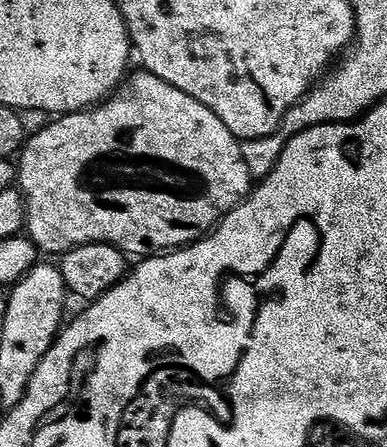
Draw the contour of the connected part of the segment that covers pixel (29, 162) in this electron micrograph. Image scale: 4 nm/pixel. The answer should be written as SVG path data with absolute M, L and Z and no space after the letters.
M143 69L137 71L136 76L133 74L125 78L124 82L116 88L115 95L105 99L103 103L86 111L76 111L73 115L61 115L52 121L49 127L42 128L33 139L31 136L25 142L18 159L18 187L24 192L27 238L31 239L41 252L49 251L50 254L60 257L74 247L85 247L88 243L108 243L128 257L133 257L132 255L148 257L153 253L167 253L181 247L188 247L191 243L205 238L224 216L248 198L254 180L250 169L246 169L246 161L242 161L241 140L232 135L230 129L222 125L219 117L210 109L206 109L206 105L182 93L182 89L174 89L174 85L166 85L166 81L154 77L148 71Z

